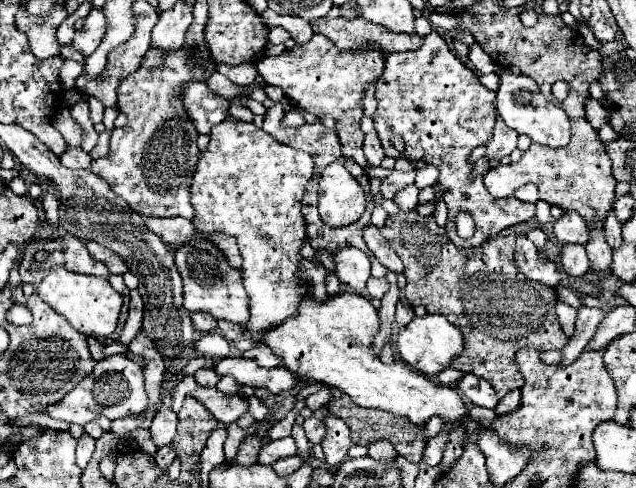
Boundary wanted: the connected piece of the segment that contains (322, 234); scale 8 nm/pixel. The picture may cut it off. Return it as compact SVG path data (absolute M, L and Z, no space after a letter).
M307 193L307 199L303 203L305 205L303 217L305 217L305 225L307 225L309 243L315 249L327 249L327 251L337 251L337 247L353 245L353 247L365 251L367 255L373 255L373 253L369 253L369 249L363 241L363 227L371 223L371 217L361 217L359 221L355 221L347 227L329 227L327 223L321 221L321 217L317 213L317 199L313 203L313 195L315 193Z

